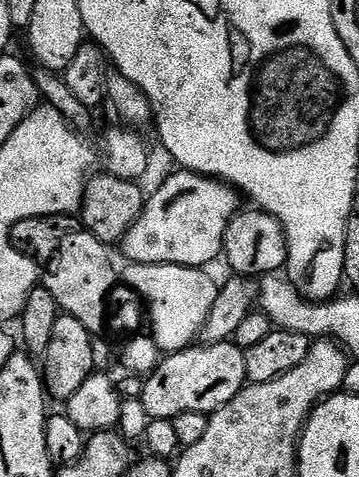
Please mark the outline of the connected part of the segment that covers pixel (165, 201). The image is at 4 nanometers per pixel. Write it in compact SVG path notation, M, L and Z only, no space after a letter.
M176 171L146 198L145 207L120 242L125 261L137 265L206 268L222 256L229 220L240 210L240 196L231 185L201 173Z

